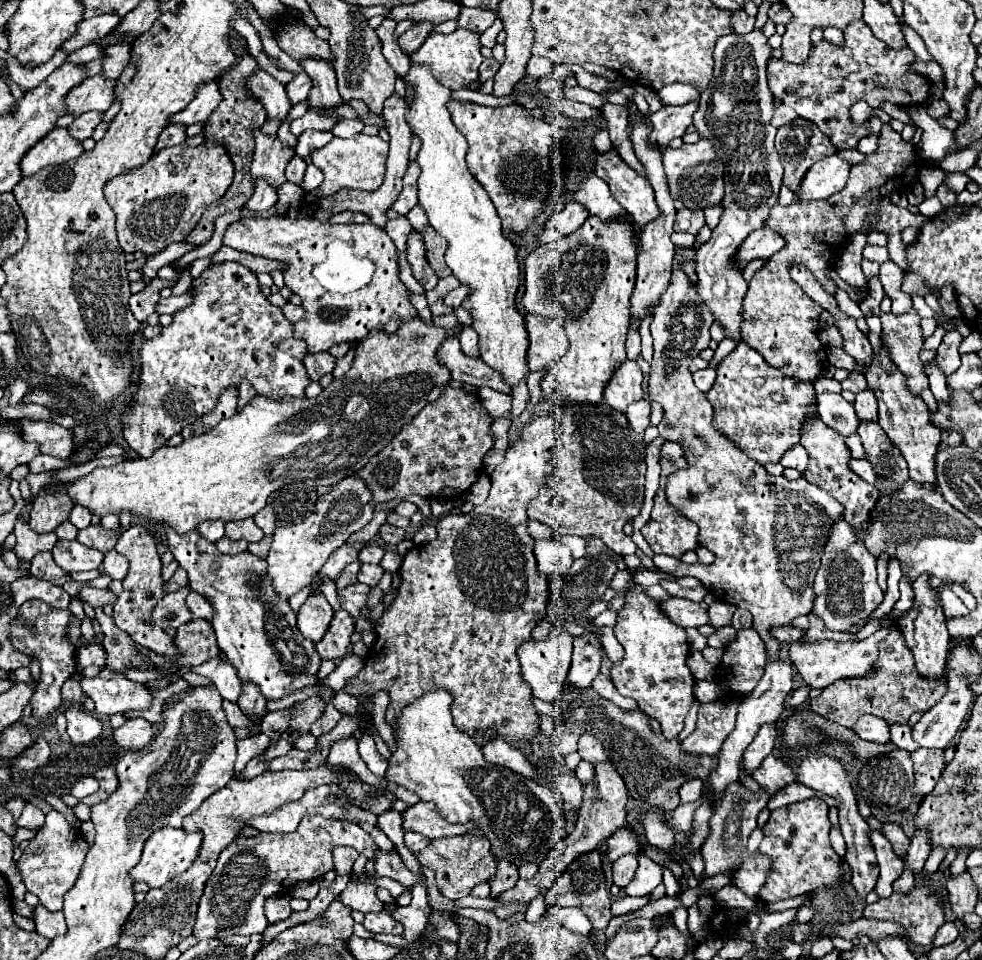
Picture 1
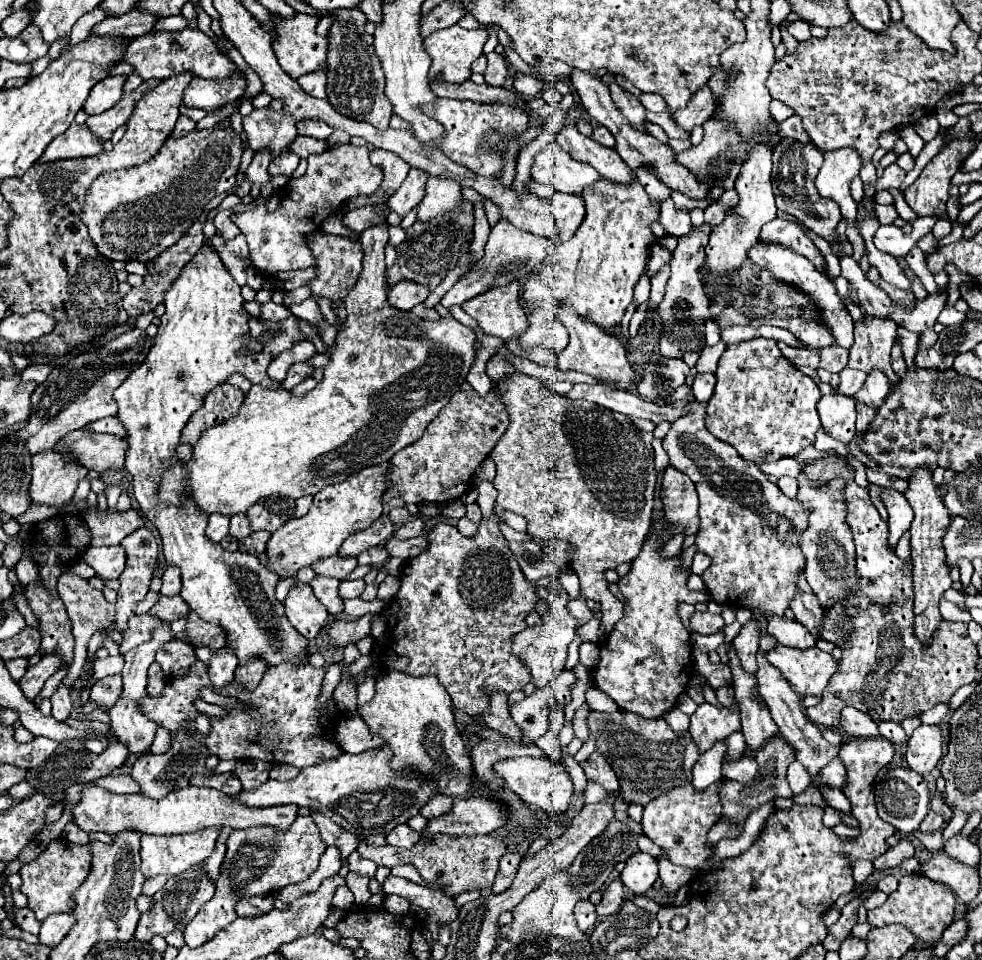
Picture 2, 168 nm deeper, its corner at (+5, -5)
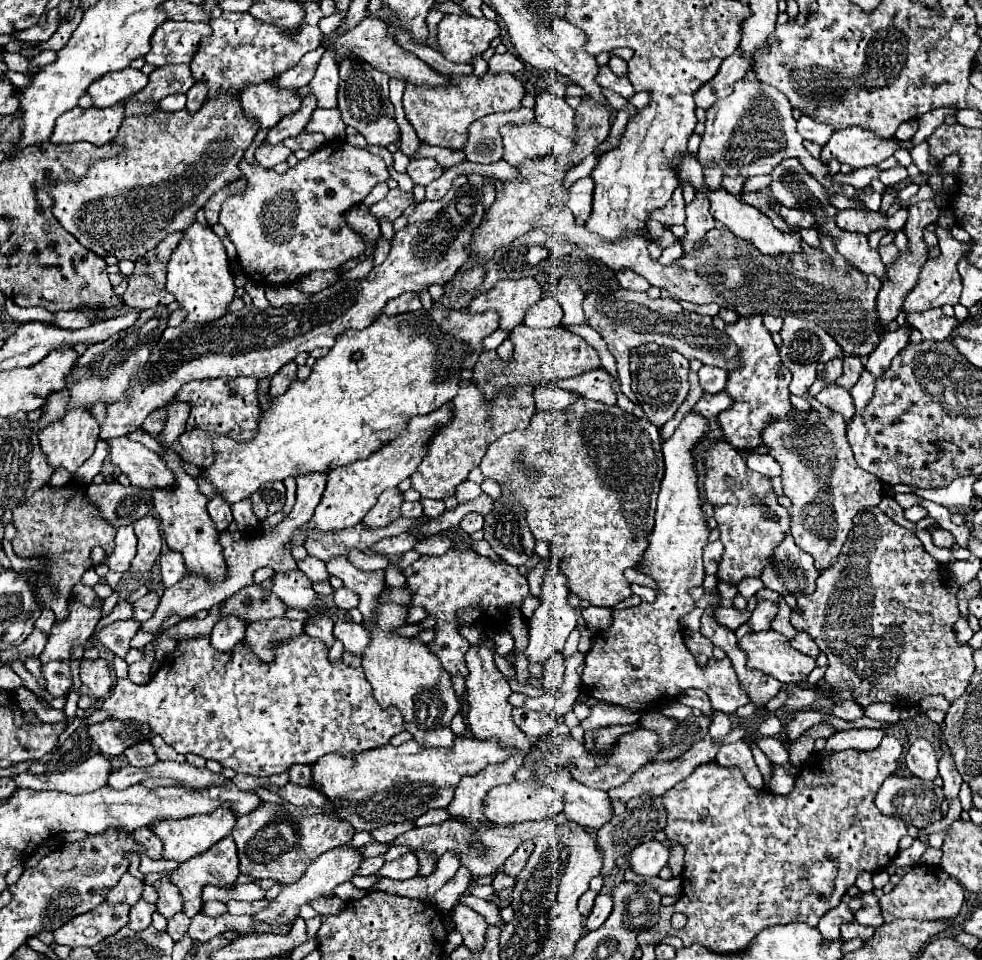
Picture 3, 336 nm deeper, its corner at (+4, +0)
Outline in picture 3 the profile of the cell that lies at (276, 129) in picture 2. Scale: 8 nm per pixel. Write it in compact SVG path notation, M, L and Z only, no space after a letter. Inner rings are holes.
M272 80L250 84L240 92L244 112L258 118L262 128L272 128L284 116L296 112L300 108L300 100L302 98L296 88L280 88Z

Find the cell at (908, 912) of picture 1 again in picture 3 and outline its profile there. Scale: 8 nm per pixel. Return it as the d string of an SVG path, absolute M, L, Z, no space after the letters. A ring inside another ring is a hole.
M914 866L908 870L900 884L894 886L890 894L884 894L880 898L882 916L884 922L892 922L898 918L916 918L916 920L944 920L944 918L956 918L964 902L964 888L952 878L946 876L946 872L940 866Z

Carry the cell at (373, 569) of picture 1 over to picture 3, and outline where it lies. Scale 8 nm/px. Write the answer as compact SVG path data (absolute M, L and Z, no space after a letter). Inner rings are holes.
M340 588L334 592L334 604L342 610L352 610L358 606L358 594L348 588Z

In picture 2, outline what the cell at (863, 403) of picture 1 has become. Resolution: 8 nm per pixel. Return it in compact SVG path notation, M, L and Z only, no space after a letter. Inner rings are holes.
M869 373L861 391L857 391L853 395L853 399L857 403L865 403L867 407L879 409L885 401L887 393L889 393L889 381L885 381L885 375L883 373Z

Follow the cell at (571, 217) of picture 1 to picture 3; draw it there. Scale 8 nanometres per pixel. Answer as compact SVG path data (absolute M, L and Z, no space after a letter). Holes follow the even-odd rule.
M590 176L576 180L570 186L570 200L568 200L568 208L572 210L572 214L580 220L588 220L590 212L592 212L592 194L594 194L594 180Z

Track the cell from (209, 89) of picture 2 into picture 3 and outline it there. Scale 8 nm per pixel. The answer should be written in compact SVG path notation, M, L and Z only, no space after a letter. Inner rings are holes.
M302 4L302 8L306 16L300 28L294 32L282 30L274 24L264 24L252 18L248 12L238 14L224 10L220 18L212 18L212 36L200 40L198 52L190 62L194 78L208 82L208 98L218 96L220 92L238 94L248 84L280 76L282 72L294 68L306 52L318 48L322 42L322 32L319 28L322 18L320 4Z

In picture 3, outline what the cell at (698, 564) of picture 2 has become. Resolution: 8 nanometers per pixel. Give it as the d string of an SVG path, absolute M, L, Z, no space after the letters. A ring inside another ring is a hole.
M720 540L710 542L704 548L704 568L706 568L706 574L708 576L716 576L718 564L720 564L720 558L722 558L722 552L724 552L724 544Z

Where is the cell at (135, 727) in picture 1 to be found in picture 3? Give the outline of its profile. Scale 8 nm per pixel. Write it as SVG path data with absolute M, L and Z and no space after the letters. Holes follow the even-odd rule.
M102 754L92 756L88 762L82 762L64 772L46 772L46 774L30 774L18 772L12 774L16 788L30 790L56 790L68 794L84 794L94 792L106 784L106 776L110 774L110 760Z

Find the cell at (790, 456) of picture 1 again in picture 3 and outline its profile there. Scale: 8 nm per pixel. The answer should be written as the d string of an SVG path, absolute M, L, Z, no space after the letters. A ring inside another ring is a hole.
M748 454L748 456L746 456L746 466L748 466L750 470L760 472L762 476L768 476L768 478L780 476L778 462L776 462L772 456L768 456L768 454Z

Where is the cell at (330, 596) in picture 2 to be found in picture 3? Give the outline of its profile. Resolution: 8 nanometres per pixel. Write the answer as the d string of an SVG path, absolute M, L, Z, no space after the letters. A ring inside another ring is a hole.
M306 556L304 560L296 560L298 568L312 580L312 582L318 582L318 580L326 580L328 578L328 572L326 572L326 564L314 556Z

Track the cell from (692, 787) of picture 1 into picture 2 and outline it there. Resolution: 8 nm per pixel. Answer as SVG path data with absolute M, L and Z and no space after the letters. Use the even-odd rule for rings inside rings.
M721 741L717 747L709 749L709 753L703 753L693 767L693 789L707 789L715 781L721 779L721 765L723 765L723 753L725 753L725 743Z

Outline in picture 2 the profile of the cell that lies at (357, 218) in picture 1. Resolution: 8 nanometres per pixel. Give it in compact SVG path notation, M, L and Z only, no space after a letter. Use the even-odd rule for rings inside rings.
M361 207L361 209L353 209L353 211L347 211L343 215L343 225L353 231L353 233L361 233L365 231L367 227L375 225L375 223L381 223L383 217L379 217L371 207Z

